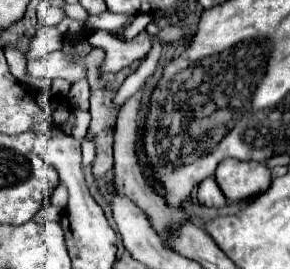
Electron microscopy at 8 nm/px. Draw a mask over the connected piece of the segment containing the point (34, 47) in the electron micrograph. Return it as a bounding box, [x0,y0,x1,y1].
[25,27,63,57]

